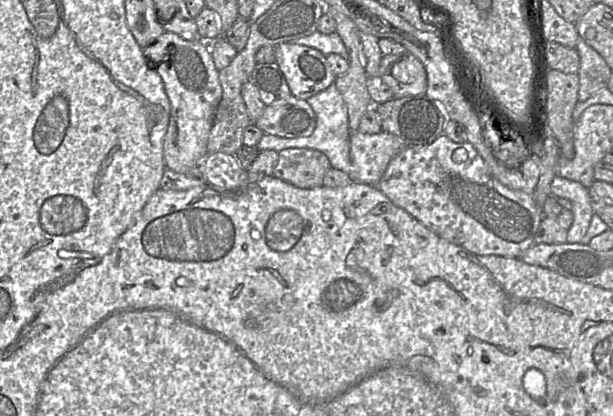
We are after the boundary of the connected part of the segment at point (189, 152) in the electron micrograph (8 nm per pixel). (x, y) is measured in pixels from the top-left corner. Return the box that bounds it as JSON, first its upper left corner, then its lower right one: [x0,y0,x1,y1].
[142,32,222,172]

